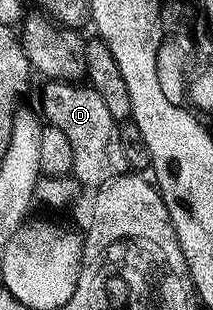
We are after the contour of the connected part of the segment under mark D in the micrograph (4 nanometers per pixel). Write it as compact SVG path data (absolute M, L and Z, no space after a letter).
M47 82L43 88L43 112L47 115L46 123L61 130L69 142L72 151L71 172L84 189L98 190L110 180L128 171L125 154L121 154L119 124L109 114L101 94L89 86L80 86L75 82Z

